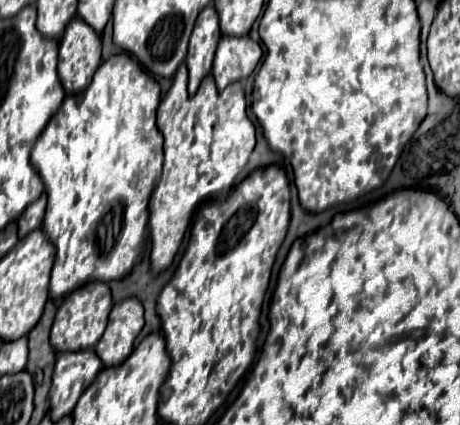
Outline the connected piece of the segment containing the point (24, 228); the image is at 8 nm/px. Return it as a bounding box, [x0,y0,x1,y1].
[17,194,47,238]

